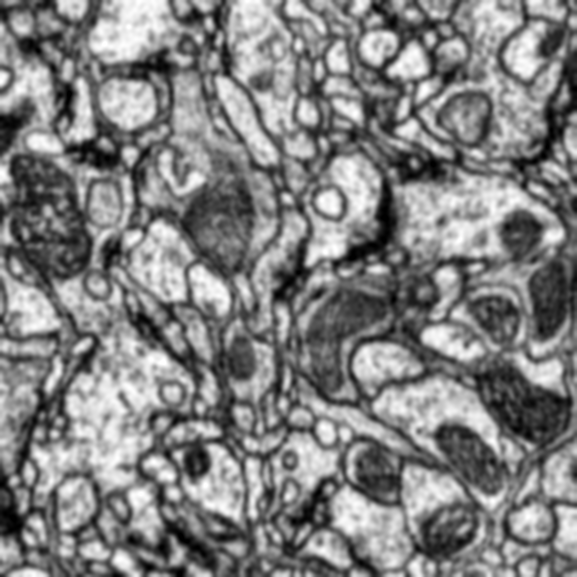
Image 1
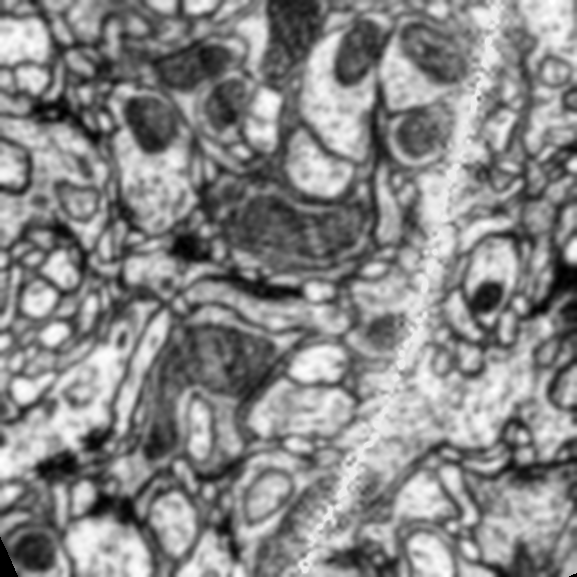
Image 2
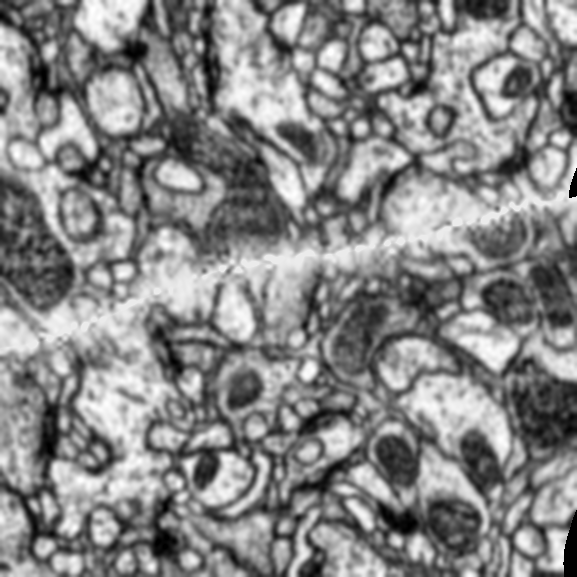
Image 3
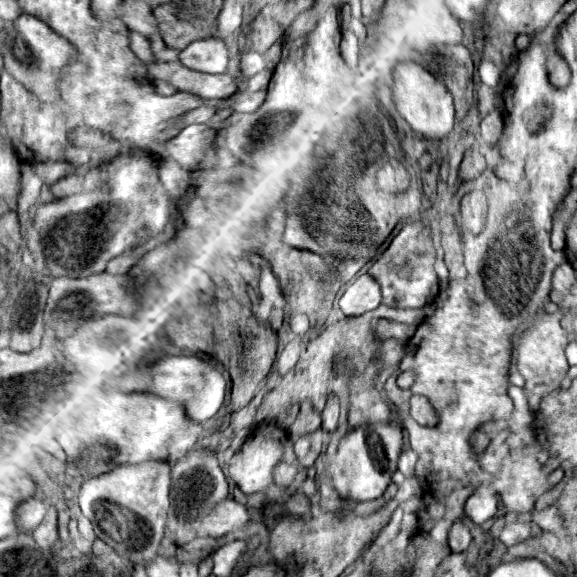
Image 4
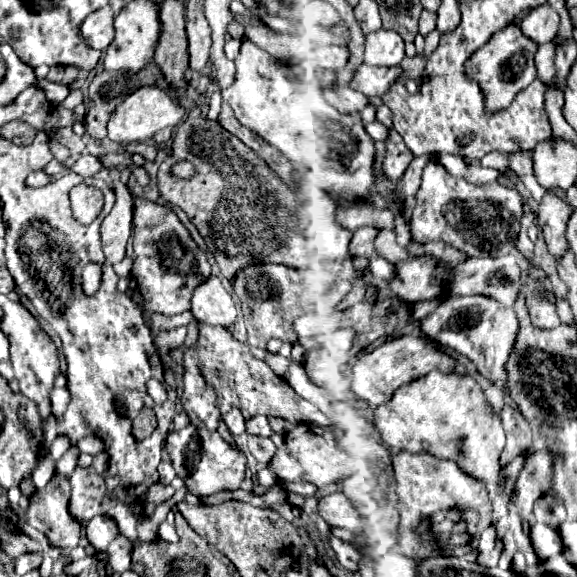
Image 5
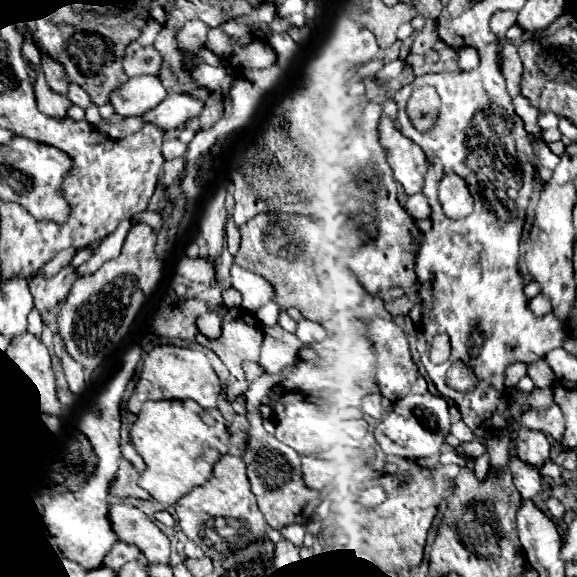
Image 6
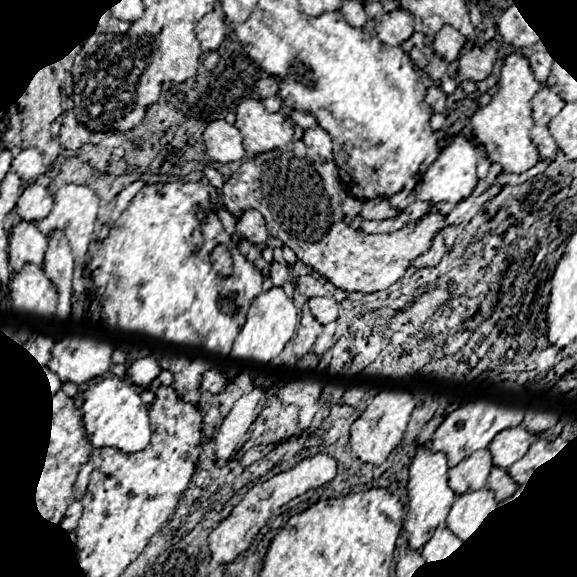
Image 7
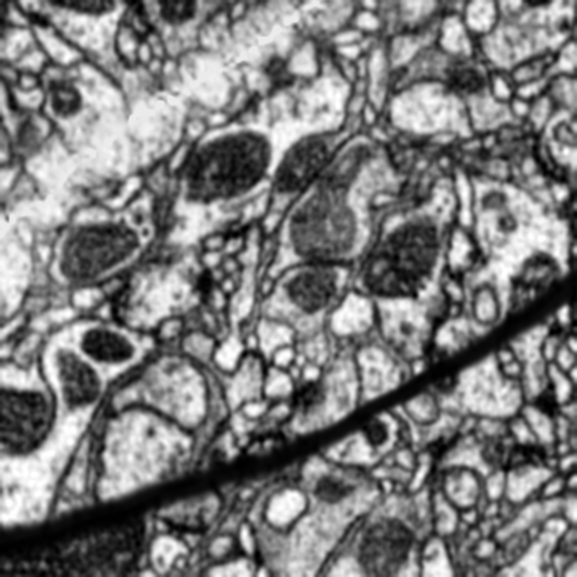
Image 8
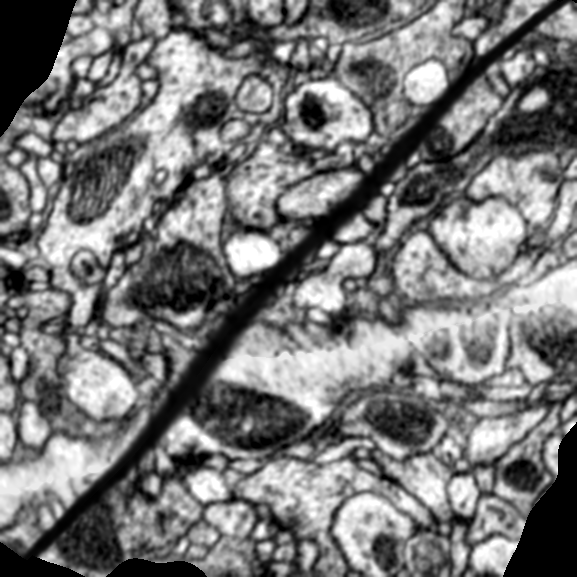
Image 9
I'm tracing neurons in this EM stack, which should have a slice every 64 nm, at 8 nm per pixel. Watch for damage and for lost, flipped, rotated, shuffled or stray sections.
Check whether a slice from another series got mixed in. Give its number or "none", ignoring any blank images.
7

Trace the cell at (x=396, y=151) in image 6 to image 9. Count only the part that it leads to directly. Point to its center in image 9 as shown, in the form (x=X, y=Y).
(x=133, y=254)

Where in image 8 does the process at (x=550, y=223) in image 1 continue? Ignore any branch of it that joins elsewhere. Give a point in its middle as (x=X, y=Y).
(x=101, y=243)

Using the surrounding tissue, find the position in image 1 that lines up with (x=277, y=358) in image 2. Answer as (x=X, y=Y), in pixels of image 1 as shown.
(x=217, y=263)

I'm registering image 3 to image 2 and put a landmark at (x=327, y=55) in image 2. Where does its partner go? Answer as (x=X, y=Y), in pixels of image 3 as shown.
(x=494, y=430)

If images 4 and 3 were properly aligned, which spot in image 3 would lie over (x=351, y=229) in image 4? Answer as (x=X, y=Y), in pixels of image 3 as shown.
(x=237, y=233)

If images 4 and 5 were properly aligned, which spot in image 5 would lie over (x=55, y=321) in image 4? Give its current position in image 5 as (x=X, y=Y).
(x=513, y=296)

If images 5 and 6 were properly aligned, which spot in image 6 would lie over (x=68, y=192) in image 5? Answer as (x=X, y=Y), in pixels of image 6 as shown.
(x=434, y=88)

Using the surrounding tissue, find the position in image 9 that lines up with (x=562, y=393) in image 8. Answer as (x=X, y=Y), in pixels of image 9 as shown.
(x=119, y=33)

